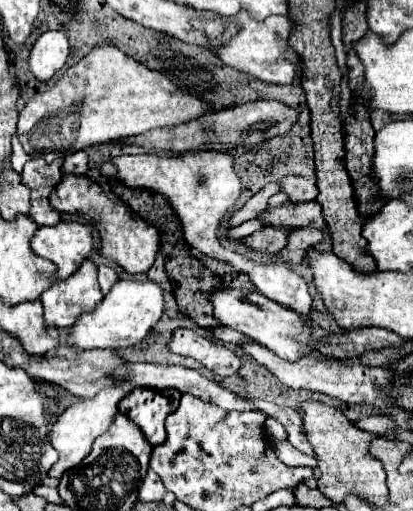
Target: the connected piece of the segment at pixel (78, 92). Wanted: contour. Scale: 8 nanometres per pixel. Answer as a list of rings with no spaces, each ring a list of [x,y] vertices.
[[[97,43],[79,63],[69,67],[49,91],[35,95],[21,109],[17,135],[29,157],[43,157],[47,161],[53,161],[53,159],[63,159],[65,155],[81,151],[85,147],[109,143],[119,137],[141,135],[149,129],[173,129],[179,127],[181,123],[201,119],[207,113],[211,111],[209,105],[205,105],[205,101],[189,93],[183,93],[163,73],[145,67],[143,63],[125,55],[111,43]]]

